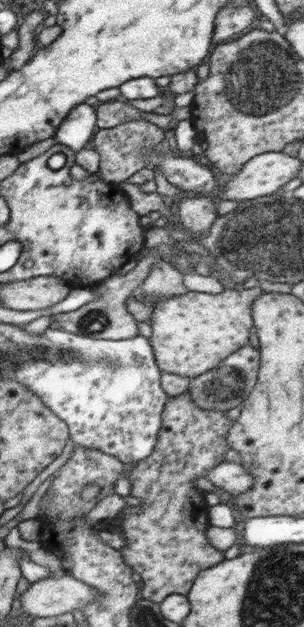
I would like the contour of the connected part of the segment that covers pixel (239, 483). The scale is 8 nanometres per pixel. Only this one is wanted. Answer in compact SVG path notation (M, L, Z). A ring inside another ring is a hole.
M222 461L208 473L208 480L215 486L223 488L226 492L240 495L248 491L254 484L254 476L246 472L241 463Z

